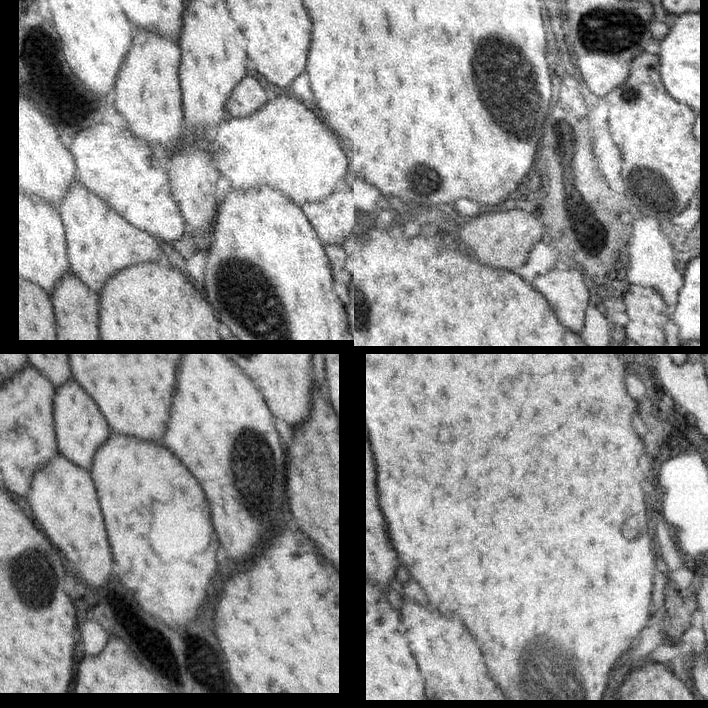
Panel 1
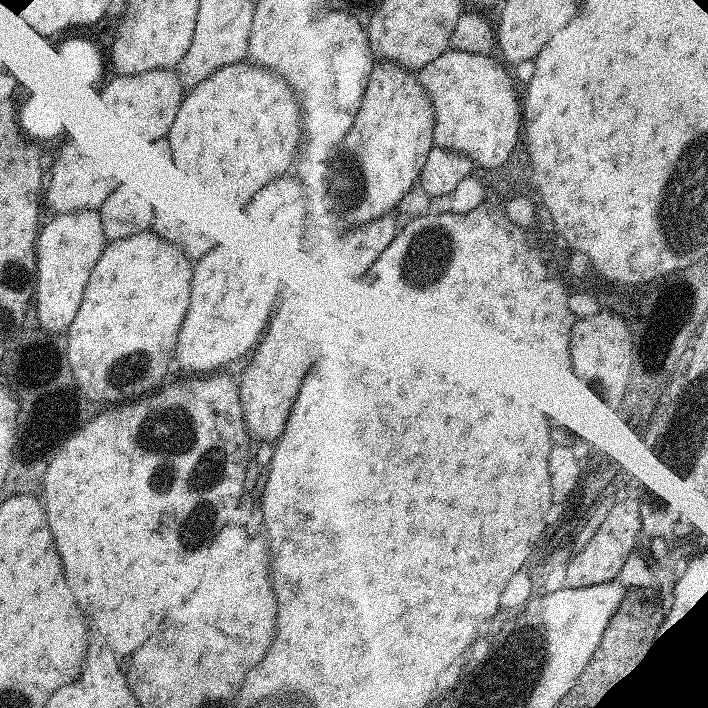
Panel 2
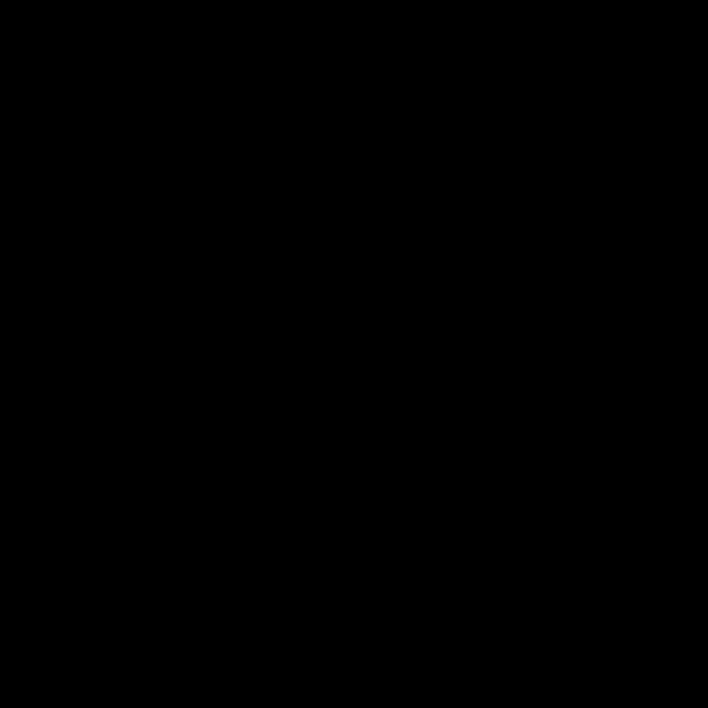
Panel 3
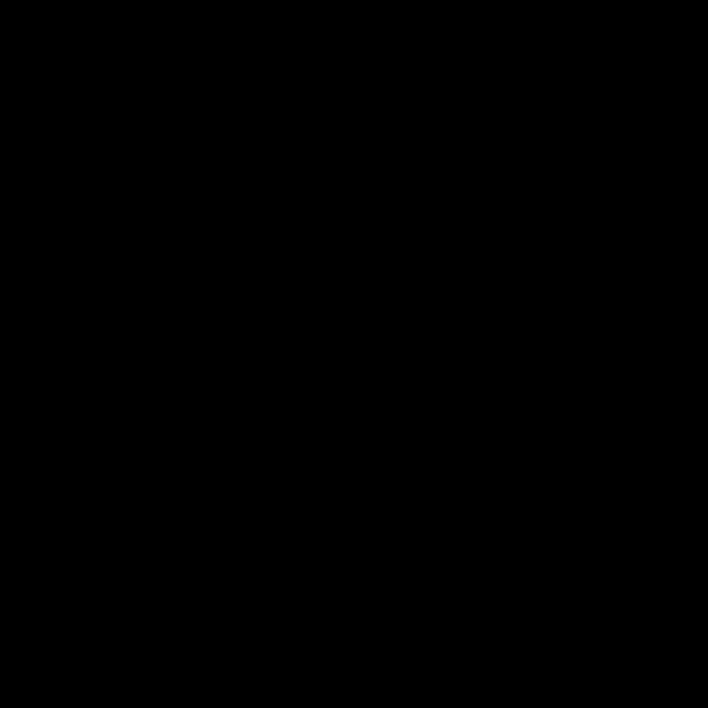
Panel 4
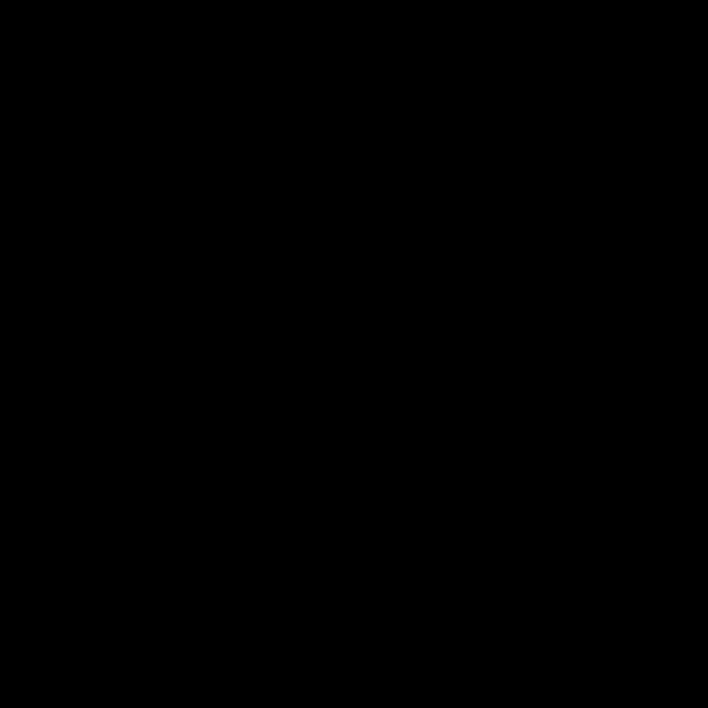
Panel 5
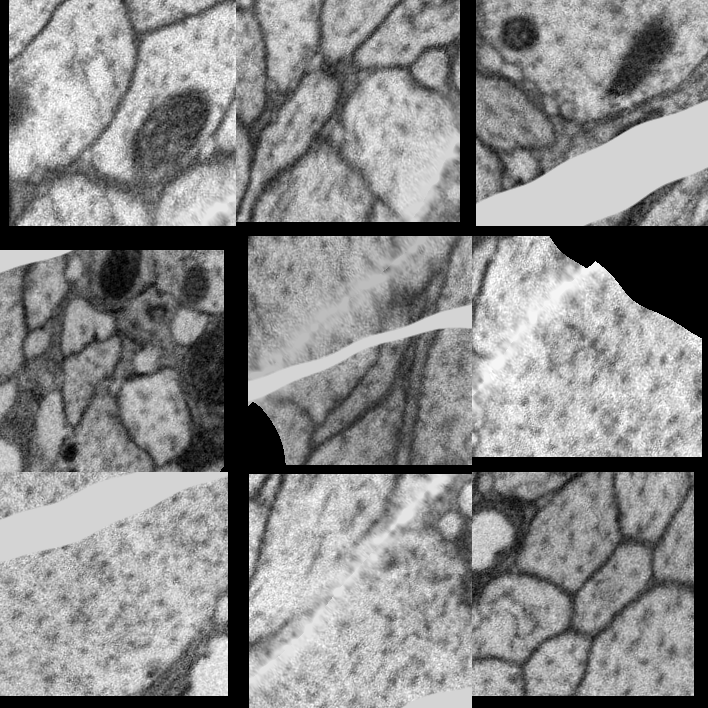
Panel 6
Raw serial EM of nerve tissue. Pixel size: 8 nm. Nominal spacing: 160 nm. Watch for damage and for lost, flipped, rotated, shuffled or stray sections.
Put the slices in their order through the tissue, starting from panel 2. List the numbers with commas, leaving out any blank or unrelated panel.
2, 1, 6

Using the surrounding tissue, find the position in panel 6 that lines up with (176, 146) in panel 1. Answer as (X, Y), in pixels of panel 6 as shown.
(352, 38)

